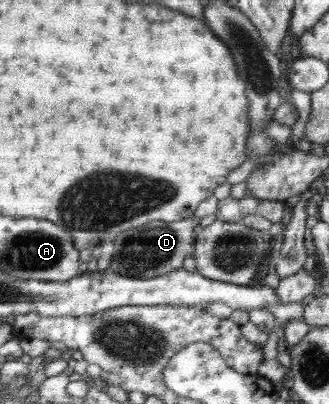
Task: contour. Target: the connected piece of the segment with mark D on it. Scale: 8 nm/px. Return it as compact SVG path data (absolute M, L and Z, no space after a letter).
M194 216L175 222L148 222L143 226L132 228L115 235L115 249L108 269L110 272L136 279L152 279L176 269L184 269L182 265L186 255L193 255L195 250L194 227L200 219Z

